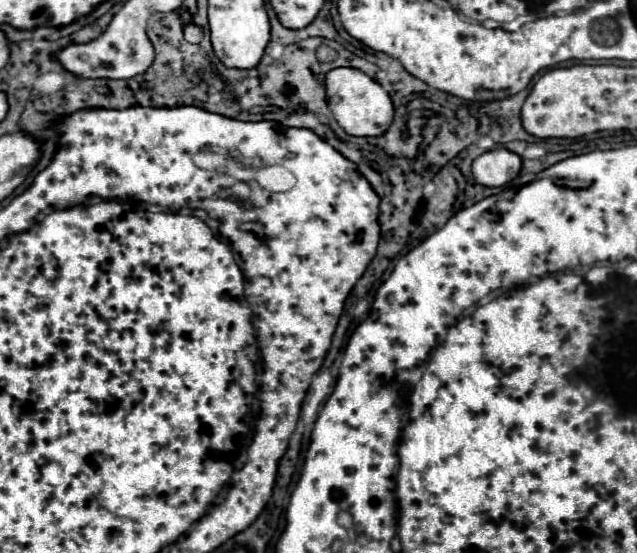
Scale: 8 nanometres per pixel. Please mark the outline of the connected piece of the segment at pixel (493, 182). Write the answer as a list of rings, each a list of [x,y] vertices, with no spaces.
[[[495,148],[473,160],[473,178],[481,186],[505,186],[521,170],[521,158],[507,148]]]

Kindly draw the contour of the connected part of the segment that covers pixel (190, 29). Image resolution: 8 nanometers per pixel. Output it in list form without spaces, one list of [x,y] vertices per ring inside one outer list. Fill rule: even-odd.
[[[187,24],[185,26],[185,40],[191,44],[199,44],[203,40],[203,30],[195,24]]]

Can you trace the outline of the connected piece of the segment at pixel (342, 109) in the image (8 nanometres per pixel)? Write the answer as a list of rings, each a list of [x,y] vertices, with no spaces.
[[[335,68],[327,74],[327,104],[339,126],[351,136],[381,136],[393,122],[393,102],[389,94],[357,68]]]

